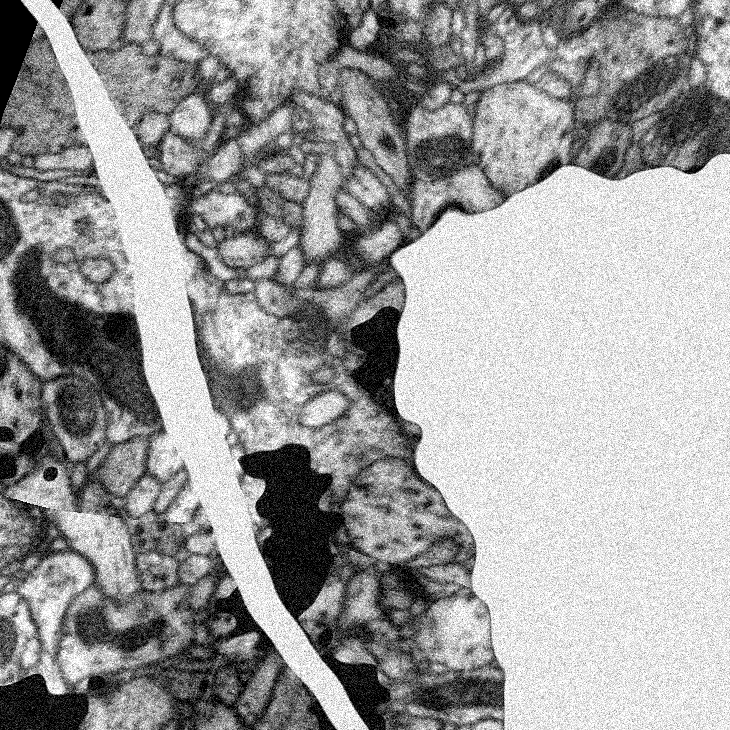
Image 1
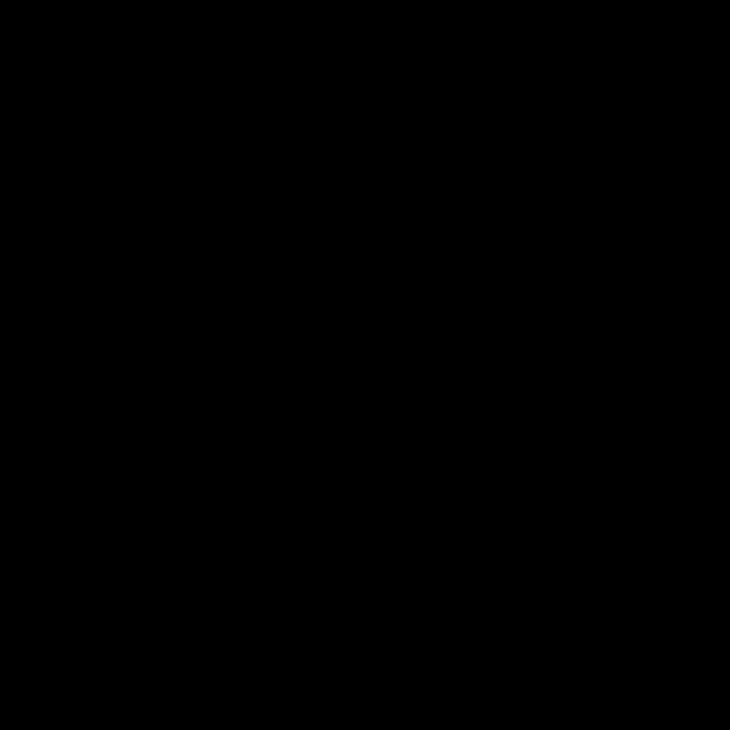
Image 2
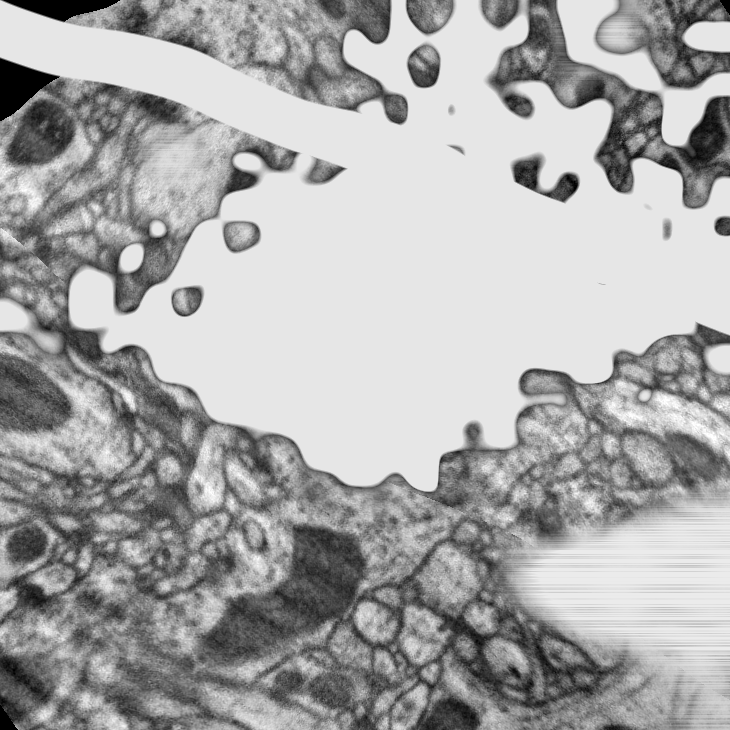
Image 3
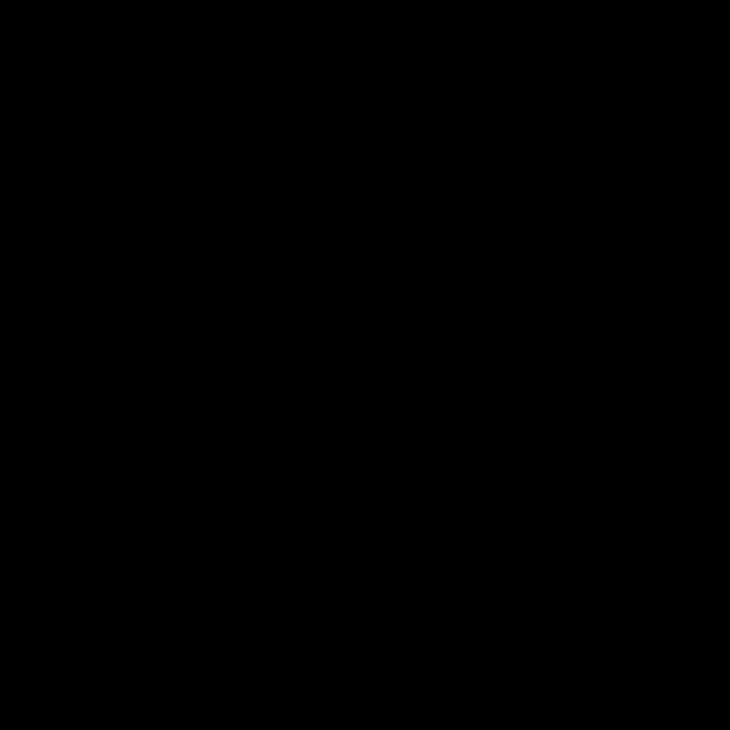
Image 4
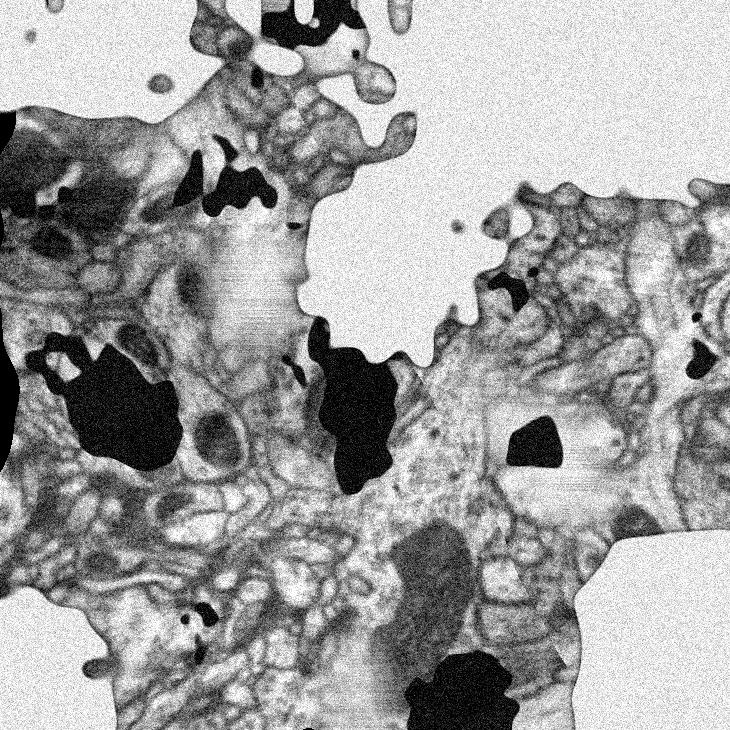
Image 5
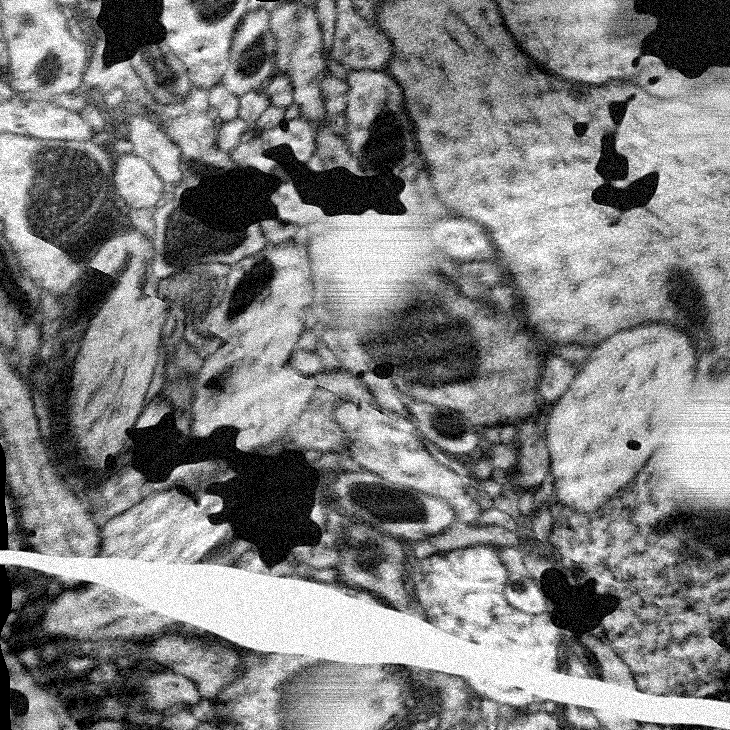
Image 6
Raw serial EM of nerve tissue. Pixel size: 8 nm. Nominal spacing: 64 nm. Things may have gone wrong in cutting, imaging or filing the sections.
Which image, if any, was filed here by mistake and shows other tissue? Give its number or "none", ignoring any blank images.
6

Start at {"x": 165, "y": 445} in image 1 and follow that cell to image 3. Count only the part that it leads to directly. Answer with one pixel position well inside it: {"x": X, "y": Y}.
{"x": 378, "y": 625}

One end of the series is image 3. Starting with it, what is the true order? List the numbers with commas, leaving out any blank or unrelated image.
3, 5, 1

